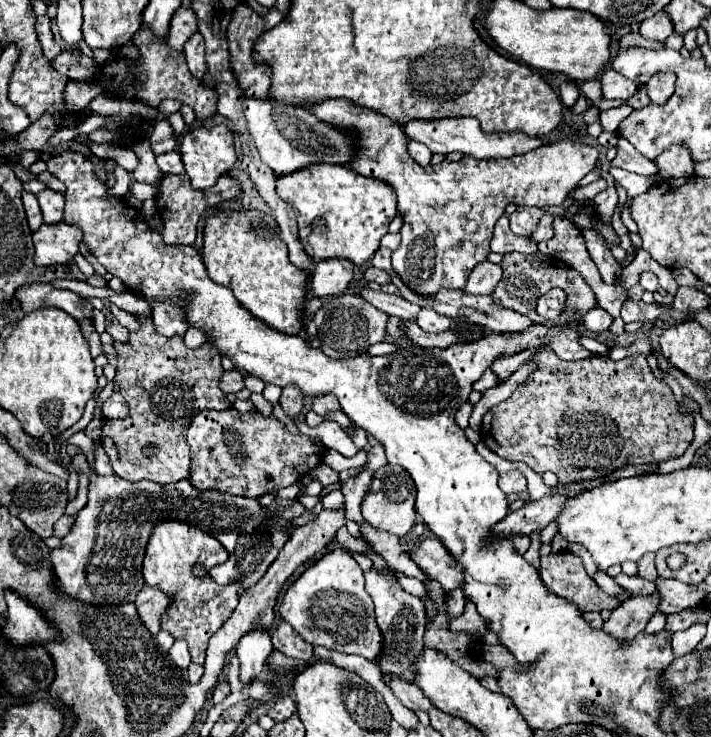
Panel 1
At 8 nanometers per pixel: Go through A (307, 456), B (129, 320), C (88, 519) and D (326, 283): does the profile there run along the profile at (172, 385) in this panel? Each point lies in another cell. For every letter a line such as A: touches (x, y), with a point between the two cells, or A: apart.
A: touches (188, 427)
B: touches (138, 327)
C: touches (149, 480)
D: apart

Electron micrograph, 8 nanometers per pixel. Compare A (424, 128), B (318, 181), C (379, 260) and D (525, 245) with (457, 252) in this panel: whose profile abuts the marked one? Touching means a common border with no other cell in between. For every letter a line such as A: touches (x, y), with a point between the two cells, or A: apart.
A: touches (504, 158)
B: touches (380, 180)
C: touches (390, 261)
D: touches (492, 232)

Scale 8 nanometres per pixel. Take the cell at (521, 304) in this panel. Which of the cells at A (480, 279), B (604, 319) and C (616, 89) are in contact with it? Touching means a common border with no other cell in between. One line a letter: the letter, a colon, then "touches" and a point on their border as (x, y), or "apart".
A: touches (499, 280)
B: touches (587, 311)
C: apart

